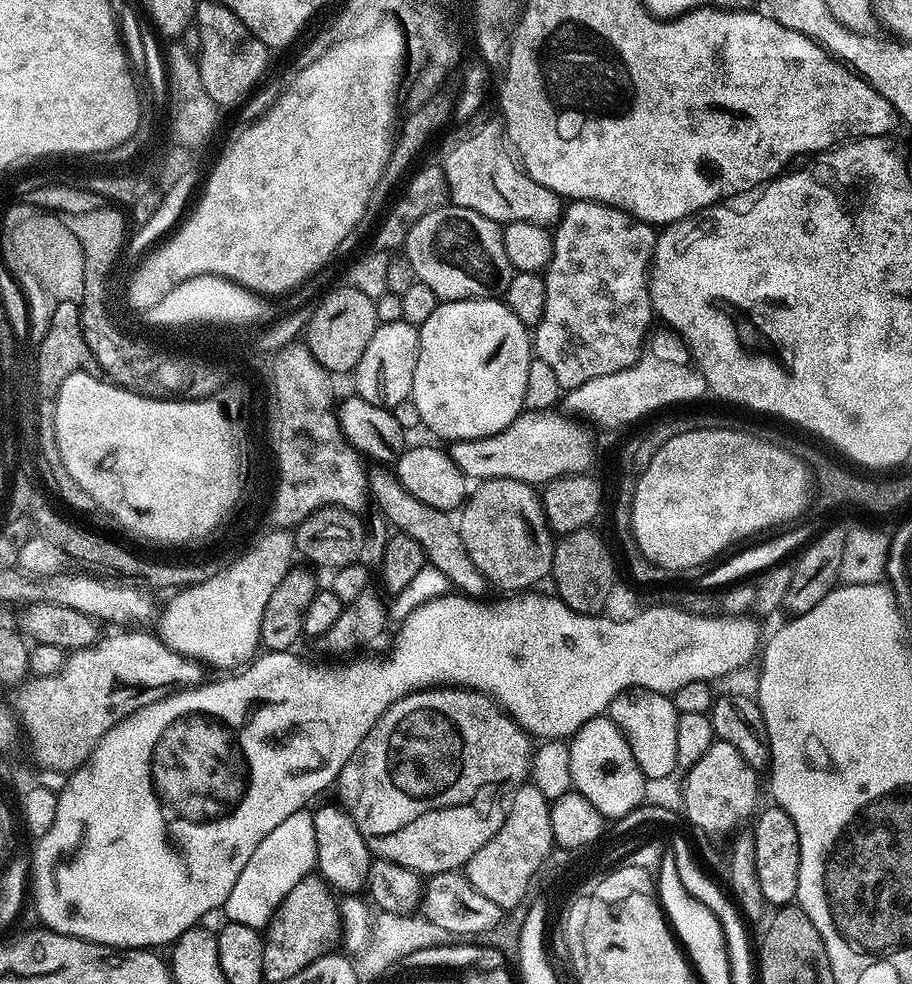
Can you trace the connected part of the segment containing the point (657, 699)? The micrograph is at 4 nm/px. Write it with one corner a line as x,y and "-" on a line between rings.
628,688
610,702
606,715
628,739
634,762
638,762
638,770
642,770
645,781
666,778
677,771
678,713
671,695
649,688

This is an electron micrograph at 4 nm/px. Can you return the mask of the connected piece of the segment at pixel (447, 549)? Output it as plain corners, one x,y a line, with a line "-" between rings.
384,466
373,468
376,469
371,469
370,472
370,496
376,499
381,514
393,524
392,528
397,533
404,533
414,538
415,542
422,546
427,563
431,567
442,570
442,574
446,574
449,585
457,593
469,598
483,597
480,595
486,590
489,591
490,585
488,579
478,570
478,566
474,566
474,558
466,554
466,545
462,543
459,523
453,517
451,520
448,517
451,515
445,509
418,502
414,494
410,494
401,486
395,471

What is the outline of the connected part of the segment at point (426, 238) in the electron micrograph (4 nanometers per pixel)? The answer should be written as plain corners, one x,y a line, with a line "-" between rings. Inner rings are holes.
453,203
418,218
404,239
402,252
414,266
417,281
430,286
440,302
503,297
514,271
502,246
501,225

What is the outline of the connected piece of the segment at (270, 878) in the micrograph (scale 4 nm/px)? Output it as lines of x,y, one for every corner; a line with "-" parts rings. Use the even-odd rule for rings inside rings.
301,810
290,814
275,830
270,830
262,842
250,854
250,862
242,874
238,874
238,882
234,882
234,890
226,898
222,912
233,924
250,926
257,930
267,929
272,916
279,910
280,904
300,882
311,877
316,868
316,843
314,842
314,822
312,812

